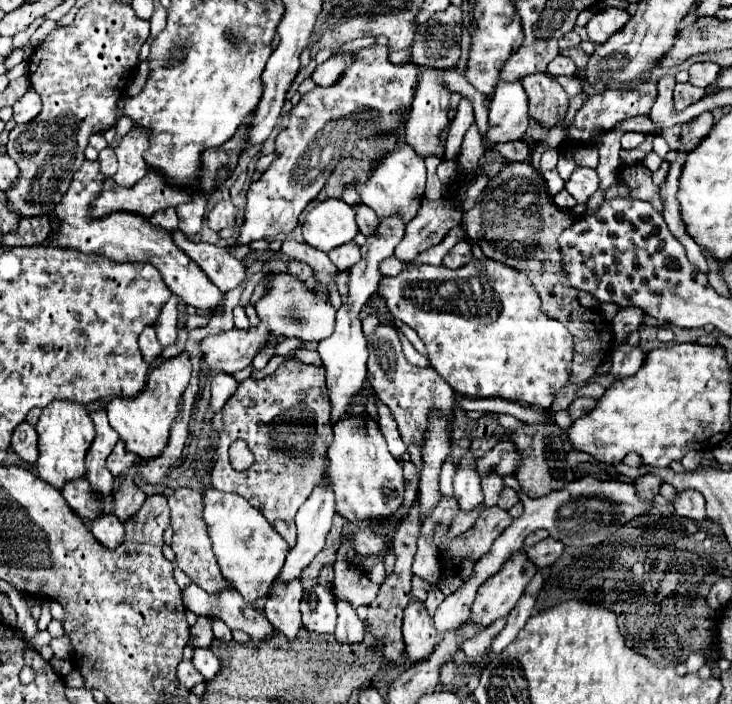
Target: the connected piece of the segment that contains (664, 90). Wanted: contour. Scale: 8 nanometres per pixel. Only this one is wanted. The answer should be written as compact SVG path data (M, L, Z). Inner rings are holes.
M662 76L658 80L658 98L656 98L656 102L652 106L652 112L650 112L650 120L656 126L656 132L692 120L692 118L682 118L680 114L676 114L674 102L672 102L674 84L676 84L674 76Z

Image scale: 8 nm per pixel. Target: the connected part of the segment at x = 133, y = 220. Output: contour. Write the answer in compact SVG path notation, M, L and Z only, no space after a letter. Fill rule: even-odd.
M86 160L84 166L74 174L72 186L56 204L56 216L60 218L60 230L56 232L54 246L58 248L74 248L84 254L100 254L106 258L112 258L116 262L148 262L162 274L164 282L176 294L184 304L194 306L198 310L210 310L210 312L222 312L224 308L224 294L208 282L208 276L202 274L202 270L192 264L192 258L188 258L172 240L172 236L156 226L150 226L146 218L140 218L138 214L110 214L108 218L92 220L90 218L90 202L100 194L100 186L104 182L104 176L100 174L100 164Z

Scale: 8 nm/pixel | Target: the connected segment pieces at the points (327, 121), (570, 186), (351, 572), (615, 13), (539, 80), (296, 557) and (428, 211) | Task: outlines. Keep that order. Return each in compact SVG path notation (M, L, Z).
M374 44L374 46L362 48L358 52L356 62L348 68L348 74L344 74L344 78L336 86L330 86L330 88L318 88L316 86L314 90L304 94L300 104L292 108L288 126L276 138L278 158L262 174L262 178L258 182L250 184L250 188L248 188L246 216L244 216L244 224L240 228L240 234L234 242L234 246L250 244L254 240L262 240L262 238L268 238L272 234L290 234L298 224L302 210L308 206L308 202L312 202L318 196L318 192L326 184L334 166L344 156L352 156L352 150L356 146L354 144L356 138L396 134L396 130L400 130L400 126L406 122L406 116L408 116L410 106L412 106L412 98L416 94L418 74L420 74L420 68L412 66L412 62L398 64L398 66L390 64L386 46Z
M576 168L572 178L566 182L566 190L578 204L586 204L586 200L598 190L598 174L592 168Z
M338 560L334 562L334 594L340 600L350 602L354 608L356 606L368 606L376 594L378 594L378 584L374 584L364 570L354 566L352 562Z
M608 8L608 10L602 10L602 12L594 14L592 20L586 26L590 42L604 44L608 36L612 36L614 32L624 28L628 18L630 18L628 12L626 10L618 10L618 8Z
M530 74L522 80L522 88L528 96L528 118L546 130L564 124L568 96L556 78L546 74Z
M326 476L320 480L320 484L314 488L314 492L310 494L310 498L300 506L298 514L296 514L296 526L298 526L298 540L296 546L288 552L286 564L280 572L280 582L288 584L294 578L300 578L300 572L314 560L314 556L324 548L324 540L330 532L332 526L332 518L334 518L334 502L332 502L332 490L328 490L328 482Z
M424 198L416 218L406 226L406 234L396 246L394 256L402 262L412 262L420 252L440 244L444 236L458 226L462 220L462 210L456 208L450 200L436 200L430 202Z

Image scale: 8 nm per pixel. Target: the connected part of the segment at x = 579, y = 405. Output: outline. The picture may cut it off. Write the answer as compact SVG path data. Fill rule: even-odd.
M576 398L576 400L572 402L572 406L570 406L572 418L578 418L578 416L582 416L582 414L590 412L594 406L596 406L596 402L594 402L594 400L590 400L590 398Z

